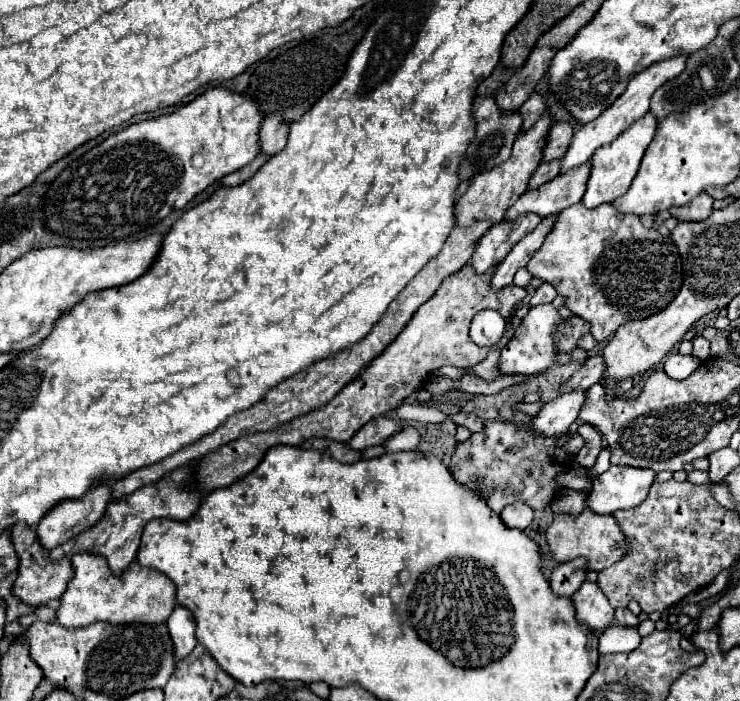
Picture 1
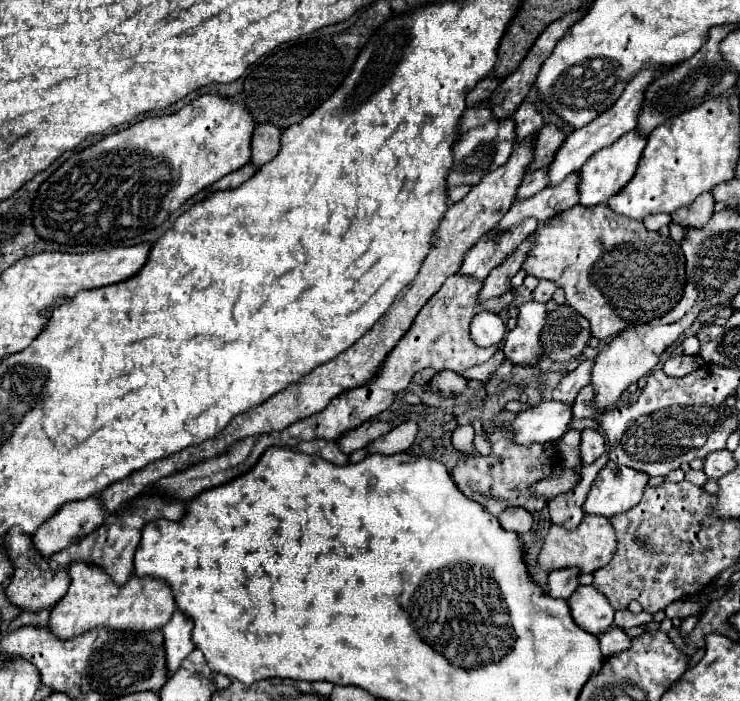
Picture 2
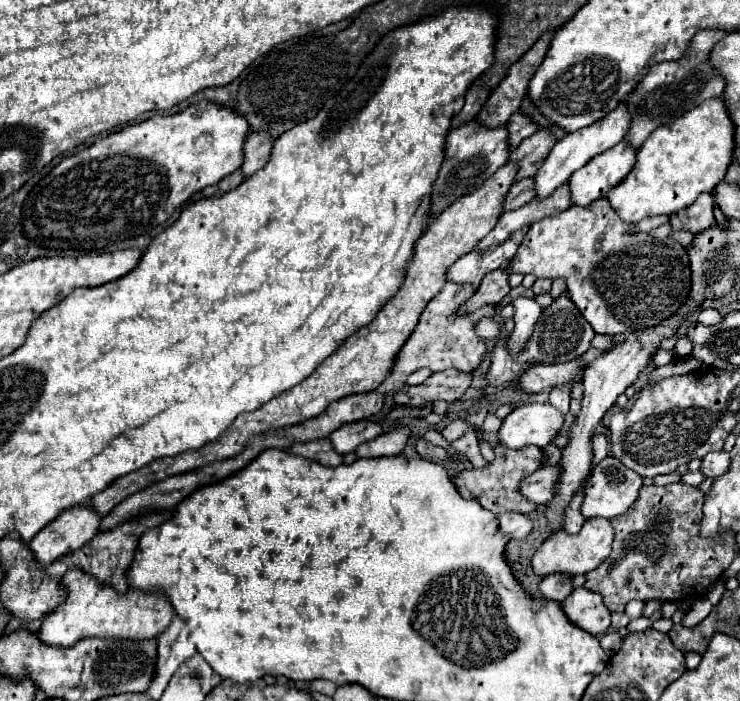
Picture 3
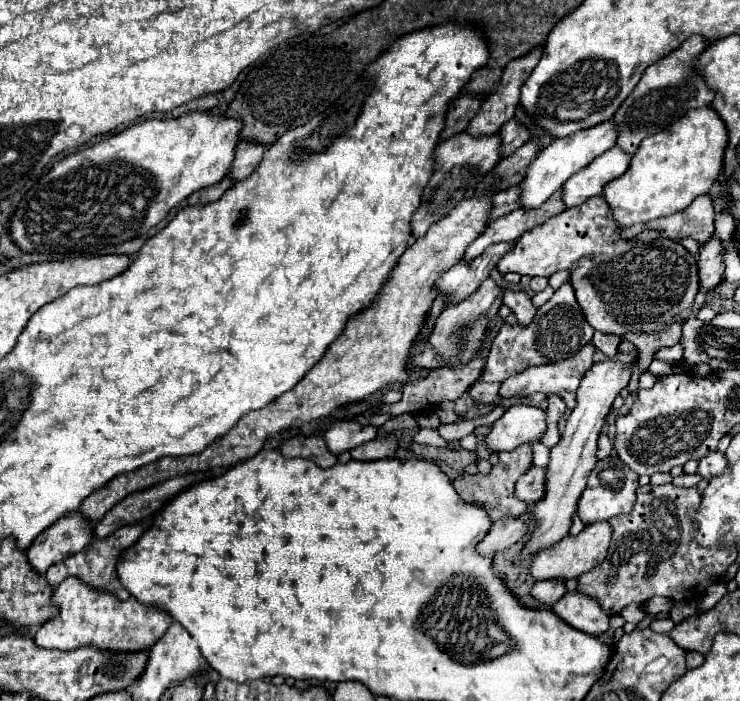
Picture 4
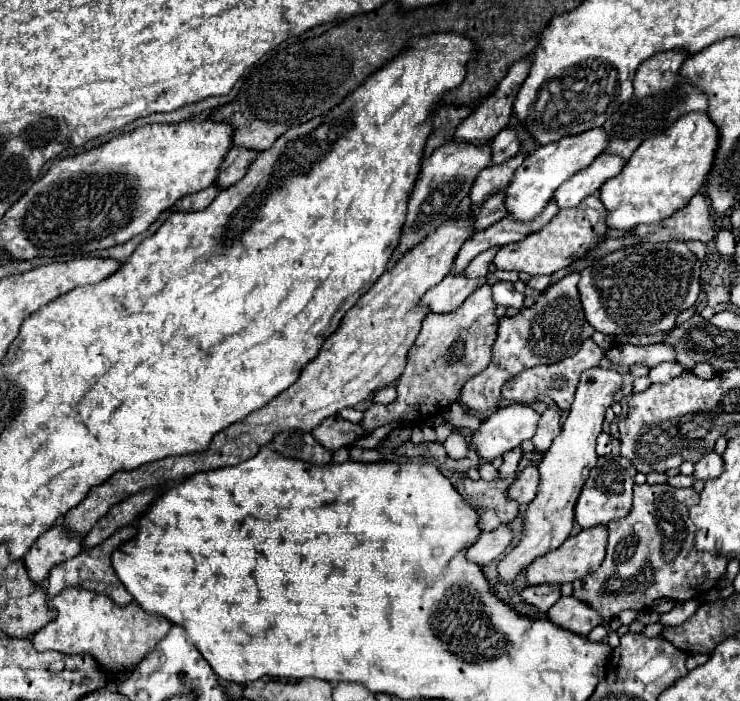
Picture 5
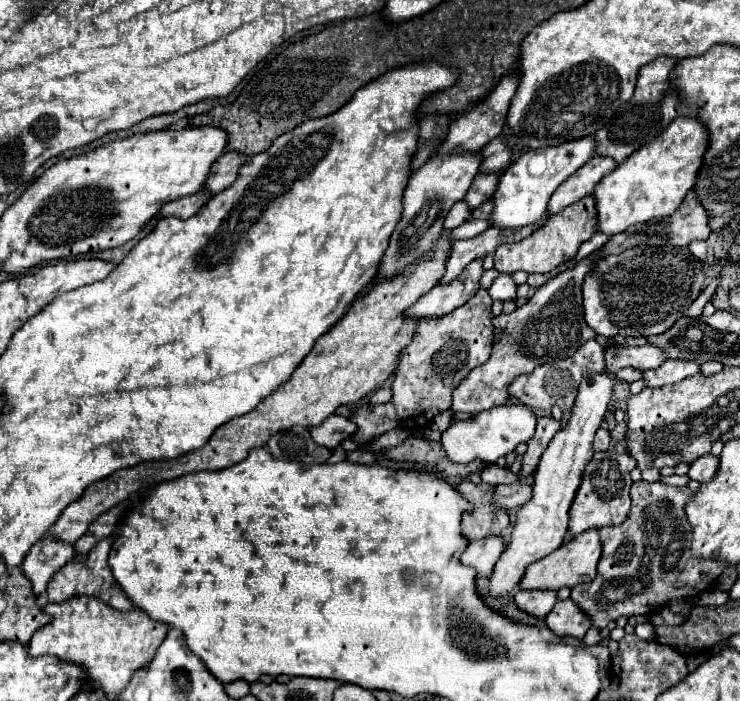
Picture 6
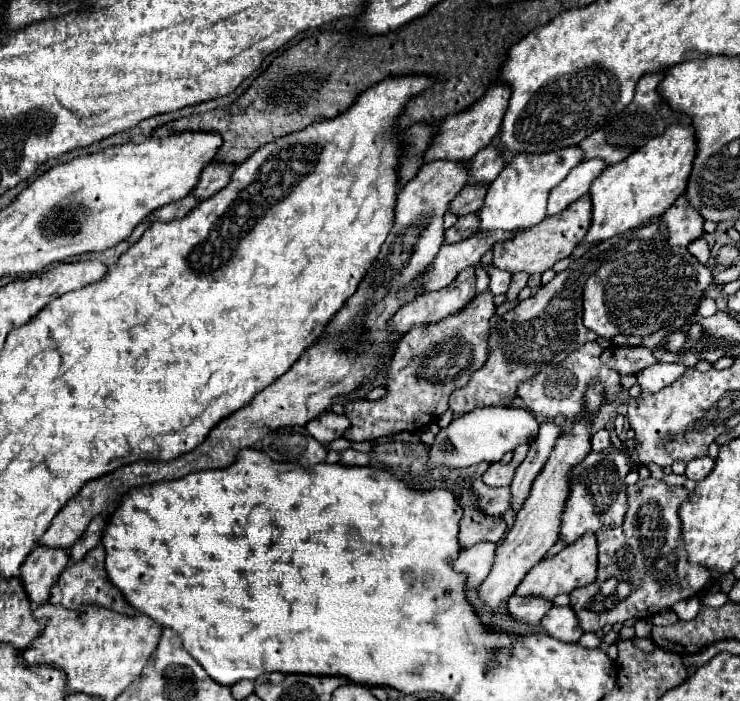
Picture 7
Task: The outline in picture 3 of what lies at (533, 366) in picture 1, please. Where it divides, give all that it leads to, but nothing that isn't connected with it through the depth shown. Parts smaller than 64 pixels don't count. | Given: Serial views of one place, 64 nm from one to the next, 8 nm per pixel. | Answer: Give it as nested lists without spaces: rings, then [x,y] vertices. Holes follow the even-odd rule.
[[[516,298],[512,300],[514,306],[514,330],[510,332],[510,342],[508,342],[508,350],[522,352],[522,348],[526,348],[534,326],[542,314],[542,308],[538,306],[538,302],[534,298]]]

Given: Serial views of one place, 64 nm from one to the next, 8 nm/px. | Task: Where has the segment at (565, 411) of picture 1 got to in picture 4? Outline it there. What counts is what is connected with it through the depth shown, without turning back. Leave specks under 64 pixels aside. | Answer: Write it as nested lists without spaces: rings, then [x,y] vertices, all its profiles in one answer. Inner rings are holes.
[[[516,404],[494,422],[492,432],[486,436],[488,450],[514,450],[520,444],[540,442],[540,436],[544,436],[546,428],[544,408],[532,404]]]

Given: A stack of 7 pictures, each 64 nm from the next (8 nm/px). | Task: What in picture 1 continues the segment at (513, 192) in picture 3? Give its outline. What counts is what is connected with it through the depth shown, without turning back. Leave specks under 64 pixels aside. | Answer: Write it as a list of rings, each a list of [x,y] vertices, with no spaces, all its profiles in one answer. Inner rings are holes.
[[[550,160],[550,162],[542,162],[538,166],[538,170],[534,172],[534,176],[530,178],[530,186],[528,188],[536,188],[542,186],[544,182],[556,178],[560,174],[560,160]]]

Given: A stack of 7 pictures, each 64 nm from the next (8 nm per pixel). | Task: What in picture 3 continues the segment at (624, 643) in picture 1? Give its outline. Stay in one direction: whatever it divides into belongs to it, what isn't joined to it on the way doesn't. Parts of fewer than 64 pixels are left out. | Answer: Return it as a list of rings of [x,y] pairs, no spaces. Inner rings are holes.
[[[608,630],[602,638],[600,638],[600,642],[602,642],[602,648],[606,650],[606,652],[618,652],[620,650],[620,646],[622,646],[622,636],[616,632],[616,630]]]

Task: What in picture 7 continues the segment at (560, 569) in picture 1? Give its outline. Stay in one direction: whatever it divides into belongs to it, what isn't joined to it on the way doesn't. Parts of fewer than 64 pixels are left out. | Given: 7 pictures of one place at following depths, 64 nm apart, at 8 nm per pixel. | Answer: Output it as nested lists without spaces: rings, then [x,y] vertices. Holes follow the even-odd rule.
[[[512,596],[508,600],[510,614],[516,620],[522,620],[526,624],[538,624],[542,616],[552,608],[554,604],[548,604],[546,600],[540,600],[540,596]]]

